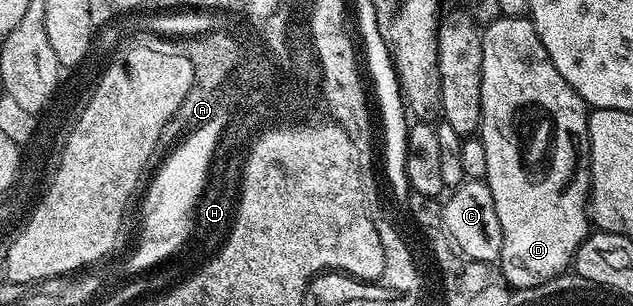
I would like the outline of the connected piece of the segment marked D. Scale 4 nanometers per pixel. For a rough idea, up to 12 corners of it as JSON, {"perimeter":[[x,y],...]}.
{"perimeter":[[532,21],[484,27],[479,137],[516,289],[591,233],[589,112]]}

